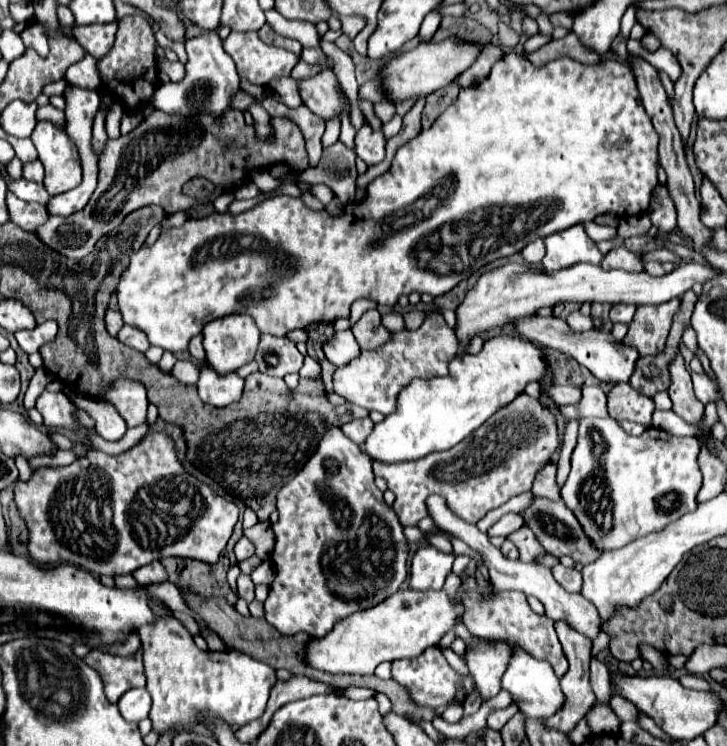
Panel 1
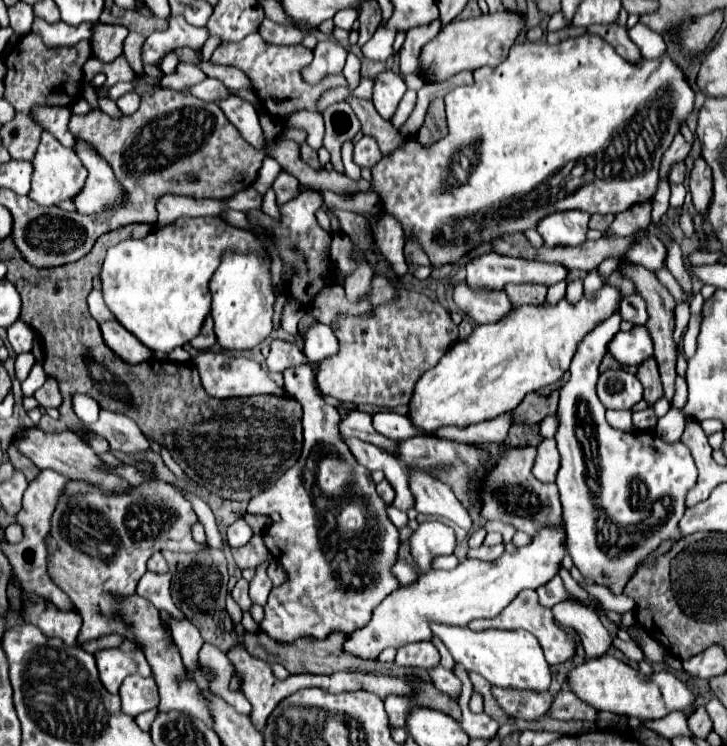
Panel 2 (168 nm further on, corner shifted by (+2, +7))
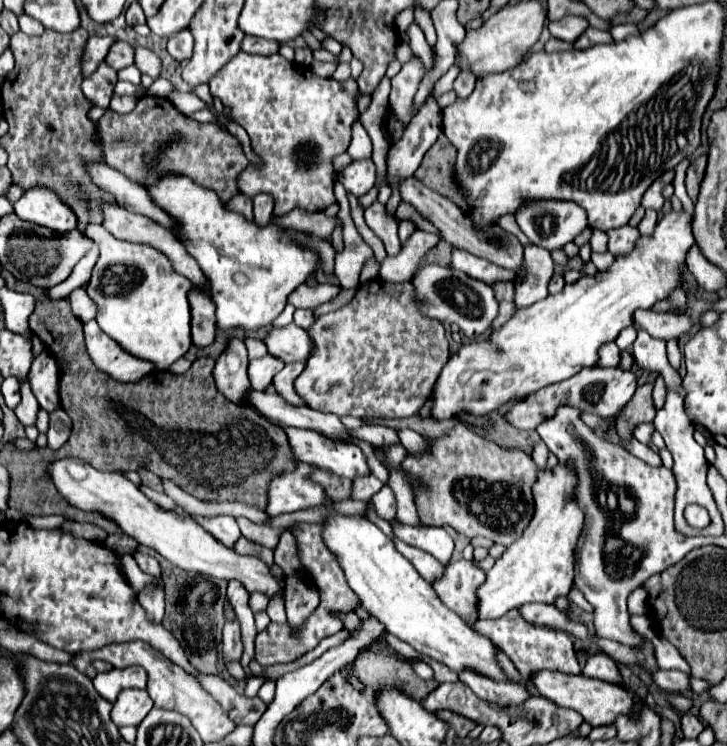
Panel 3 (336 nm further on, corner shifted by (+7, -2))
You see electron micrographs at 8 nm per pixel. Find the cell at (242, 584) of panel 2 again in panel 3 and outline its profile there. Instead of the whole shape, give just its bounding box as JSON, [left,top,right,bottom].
[222,621,242,663]

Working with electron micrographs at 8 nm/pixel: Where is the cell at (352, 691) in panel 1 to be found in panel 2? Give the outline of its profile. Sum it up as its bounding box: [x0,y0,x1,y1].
[383,696,413,728]

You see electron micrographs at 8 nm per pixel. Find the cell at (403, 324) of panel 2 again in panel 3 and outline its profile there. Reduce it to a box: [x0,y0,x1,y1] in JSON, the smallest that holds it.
[294,277,450,419]

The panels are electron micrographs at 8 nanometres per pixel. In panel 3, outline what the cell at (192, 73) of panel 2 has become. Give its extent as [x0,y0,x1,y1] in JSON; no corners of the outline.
[252,193,274,227]

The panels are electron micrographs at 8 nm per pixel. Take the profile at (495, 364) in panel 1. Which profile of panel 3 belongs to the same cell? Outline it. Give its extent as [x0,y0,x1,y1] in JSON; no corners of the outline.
[432,209,694,419]

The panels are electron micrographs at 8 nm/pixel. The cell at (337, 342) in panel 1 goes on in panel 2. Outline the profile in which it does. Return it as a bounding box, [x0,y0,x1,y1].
[303,322,339,362]

